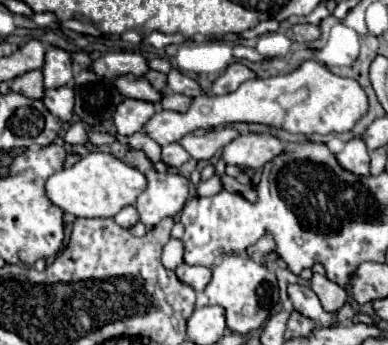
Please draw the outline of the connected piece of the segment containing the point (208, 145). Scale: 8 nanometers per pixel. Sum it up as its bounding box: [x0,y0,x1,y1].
[180,128,238,160]

